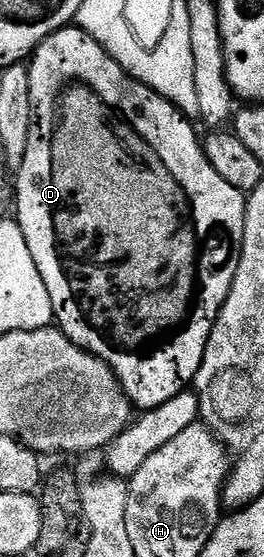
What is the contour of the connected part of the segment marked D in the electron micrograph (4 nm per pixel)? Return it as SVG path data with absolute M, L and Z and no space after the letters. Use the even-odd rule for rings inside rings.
M77 24L66 26L63 30L56 31L55 34L49 34L38 45L38 49L29 59L28 69L30 71L30 91L32 92L32 120L28 132L28 152L24 152L22 165L17 167L16 170L16 214L18 210L16 221L18 227L24 232L24 240L28 244L28 252L32 252L32 260L36 260L36 268L40 268L44 288L48 288L48 296L52 300L54 322L57 329L66 334L68 340L72 340L80 349L89 350L91 354L107 362L114 369L114 375L120 380L120 384L130 397L131 403L137 409L139 406L139 411L155 410L160 408L160 404L168 404L168 400L172 400L176 395L183 393L193 383L195 376L198 375L198 369L204 360L204 352L208 348L208 340L212 336L212 328L216 324L220 308L224 308L224 304L228 300L228 292L236 280L236 272L243 265L242 245L244 244L244 216L246 215L247 195L241 190L232 188L232 184L228 184L228 180L224 180L224 176L220 176L220 172L216 172L216 168L212 168L203 143L200 141L200 134L198 138L193 124L190 123L193 121L181 110L177 110L164 96L160 96L143 82L138 82L128 72L124 72L124 68L120 68L120 64L116 64L116 60L112 60L112 56L108 56L108 52L104 52L104 48L100 48L100 44L96 40L92 40L92 36L88 36L88 32L84 32Z

